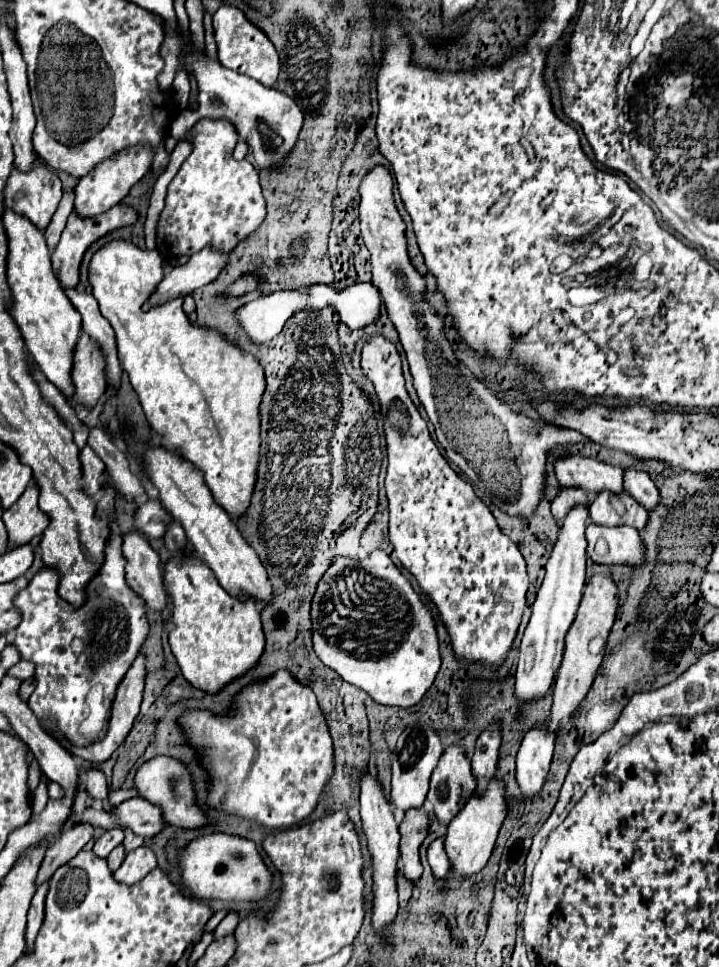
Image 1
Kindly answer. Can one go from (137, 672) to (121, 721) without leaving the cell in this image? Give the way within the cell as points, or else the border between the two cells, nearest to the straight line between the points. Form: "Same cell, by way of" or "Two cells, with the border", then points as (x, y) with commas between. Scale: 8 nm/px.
Same cell, by way of (129, 697)

